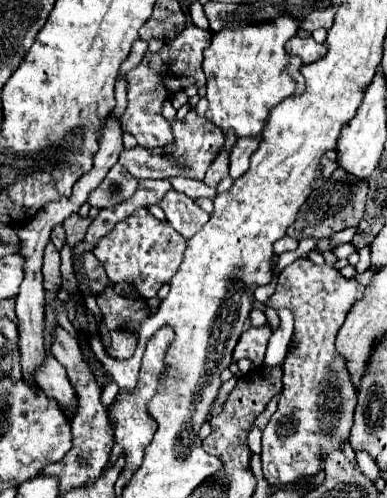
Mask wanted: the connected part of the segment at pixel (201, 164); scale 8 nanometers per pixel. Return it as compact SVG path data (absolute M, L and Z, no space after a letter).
M190 109L184 119L174 119L170 121L172 133L174 133L174 143L158 147L158 149L146 149L146 147L132 147L132 149L122 149L118 163L128 169L136 179L166 179L166 177L188 177L188 179L198 179L202 181L206 175L208 165L216 159L216 155L224 147L224 133L212 125L206 117L200 117L196 109Z

